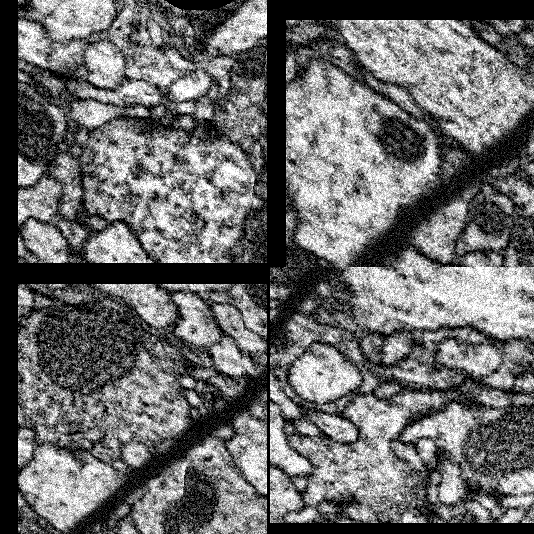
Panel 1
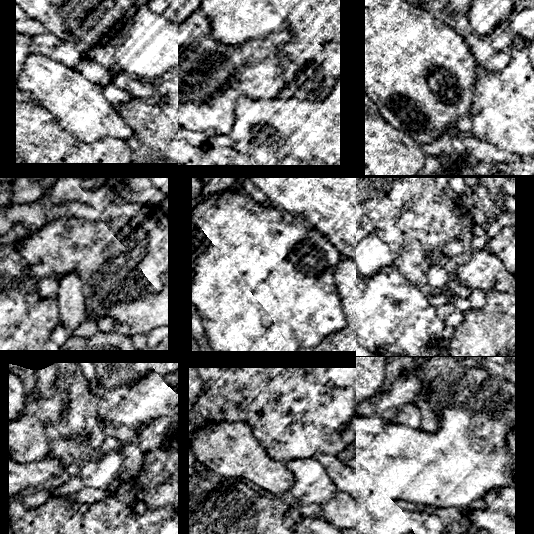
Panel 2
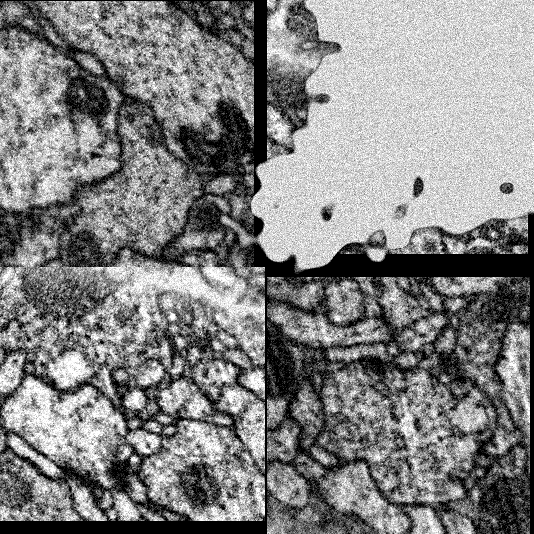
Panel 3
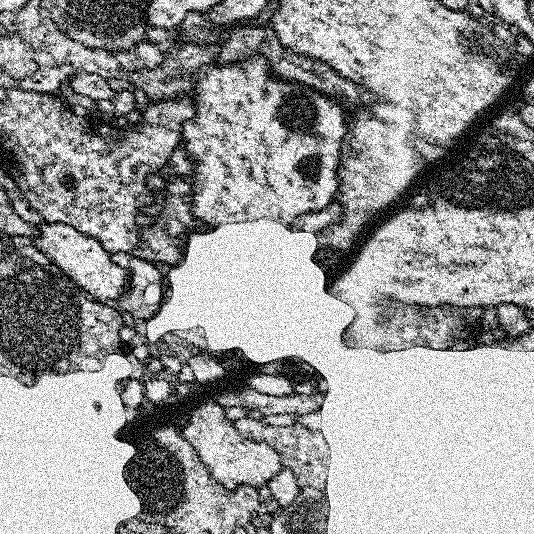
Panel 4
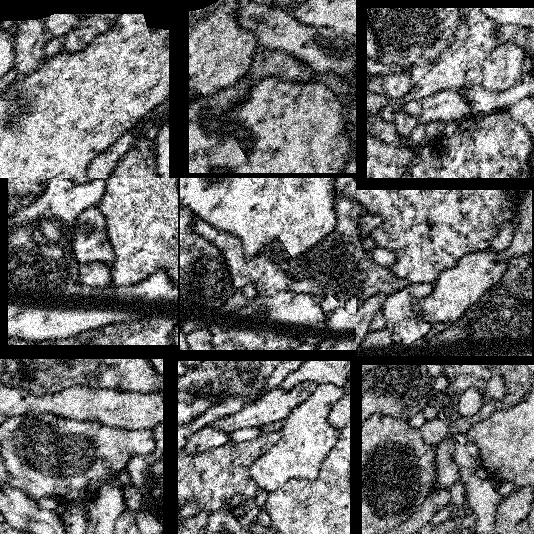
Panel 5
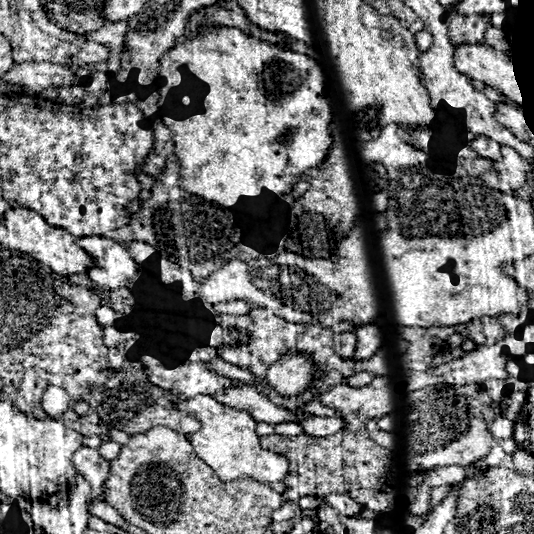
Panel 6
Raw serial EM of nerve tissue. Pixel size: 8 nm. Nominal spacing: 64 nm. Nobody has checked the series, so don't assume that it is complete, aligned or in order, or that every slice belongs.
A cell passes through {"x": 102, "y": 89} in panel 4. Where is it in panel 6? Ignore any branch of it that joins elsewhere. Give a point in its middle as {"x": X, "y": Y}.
{"x": 39, "y": 75}

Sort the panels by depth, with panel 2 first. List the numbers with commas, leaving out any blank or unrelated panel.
2, 3, 1, 6, 5, 4

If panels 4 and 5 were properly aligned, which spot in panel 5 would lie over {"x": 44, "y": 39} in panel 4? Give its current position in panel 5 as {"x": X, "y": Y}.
{"x": 469, "y": 56}

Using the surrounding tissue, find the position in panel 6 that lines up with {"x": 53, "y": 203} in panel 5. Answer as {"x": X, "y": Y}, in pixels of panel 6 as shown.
{"x": 399, "y": 154}

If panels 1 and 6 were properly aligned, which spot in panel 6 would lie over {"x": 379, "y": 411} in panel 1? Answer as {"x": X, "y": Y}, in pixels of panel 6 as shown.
{"x": 355, "y": 399}

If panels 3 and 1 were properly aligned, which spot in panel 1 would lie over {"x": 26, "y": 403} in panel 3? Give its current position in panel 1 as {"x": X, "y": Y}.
{"x": 40, "y": 476}

